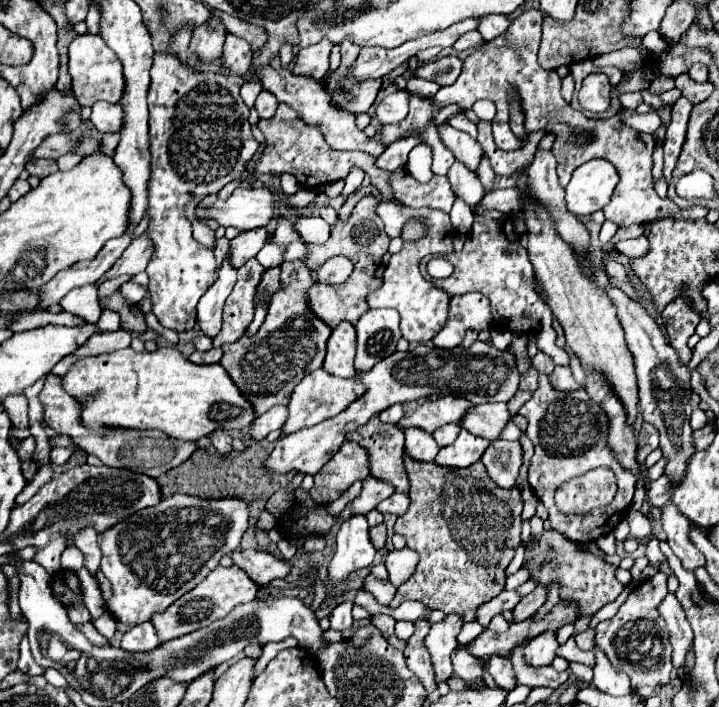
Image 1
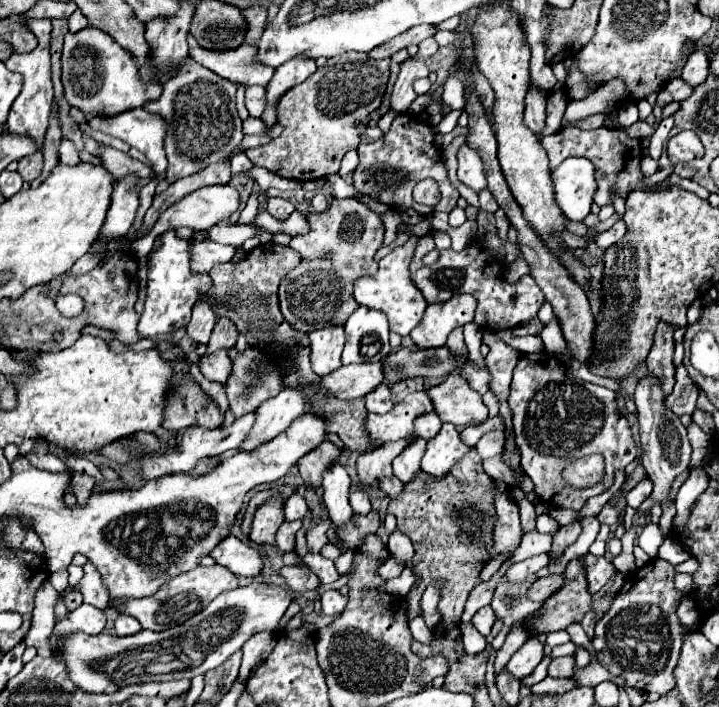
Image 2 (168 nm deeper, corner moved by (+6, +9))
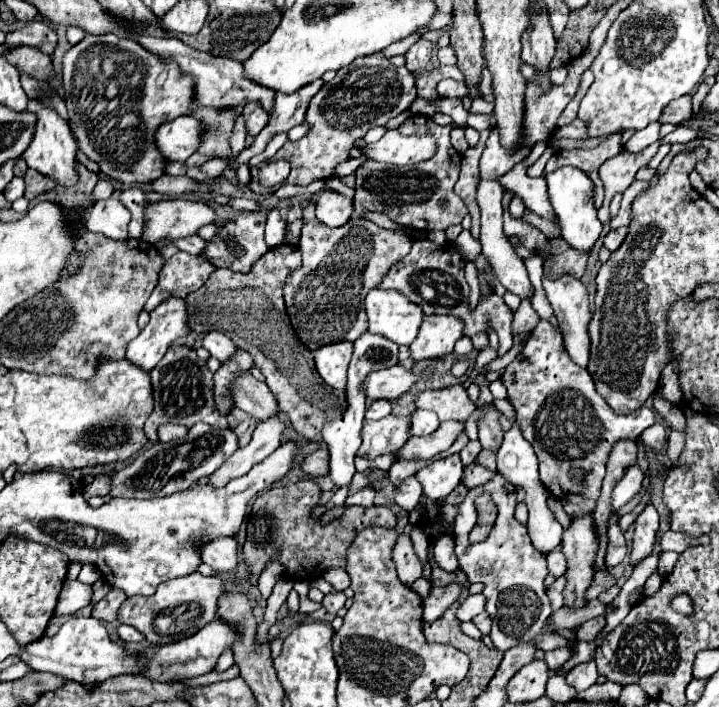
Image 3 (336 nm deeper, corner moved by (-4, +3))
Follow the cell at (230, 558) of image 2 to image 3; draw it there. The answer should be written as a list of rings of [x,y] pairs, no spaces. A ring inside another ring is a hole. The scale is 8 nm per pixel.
[[[218,538],[202,546],[204,564],[212,566],[216,572],[234,572],[238,568],[238,548],[236,538]]]

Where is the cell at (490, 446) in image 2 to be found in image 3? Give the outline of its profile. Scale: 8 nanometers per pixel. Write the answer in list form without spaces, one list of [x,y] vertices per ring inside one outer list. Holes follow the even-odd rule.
[[[496,410],[480,416],[478,430],[480,430],[480,444],[482,444],[482,448],[486,448],[486,450],[498,450],[502,446],[502,434],[504,434],[504,430],[498,424],[498,412]]]

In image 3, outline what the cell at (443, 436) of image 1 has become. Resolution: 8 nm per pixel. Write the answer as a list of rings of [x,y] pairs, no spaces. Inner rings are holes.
[[[416,410],[412,416],[412,436],[428,436],[440,426],[438,416],[430,410]]]

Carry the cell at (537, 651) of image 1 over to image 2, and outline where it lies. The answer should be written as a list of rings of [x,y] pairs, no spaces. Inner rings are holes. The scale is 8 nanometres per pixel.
[[[528,638],[522,648],[510,658],[506,670],[516,678],[516,680],[522,680],[526,676],[530,676],[534,672],[534,668],[540,664],[542,660],[542,648],[544,644],[538,642],[538,638]]]

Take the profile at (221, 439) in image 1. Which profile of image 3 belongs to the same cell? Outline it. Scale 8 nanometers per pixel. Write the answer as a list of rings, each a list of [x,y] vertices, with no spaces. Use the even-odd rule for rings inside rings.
[[[172,346],[150,374],[152,374],[152,386],[154,386],[154,412],[150,414],[144,426],[150,442],[158,440],[158,426],[166,422],[182,424],[186,428],[192,428],[196,422],[206,422],[220,430],[230,428],[226,416],[216,408],[216,402],[214,402],[212,372],[208,370],[206,362],[196,356],[192,348]]]

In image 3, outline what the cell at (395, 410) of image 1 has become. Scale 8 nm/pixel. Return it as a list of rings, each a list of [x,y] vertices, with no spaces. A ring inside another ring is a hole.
[[[378,400],[378,402],[370,404],[370,408],[366,410],[366,418],[368,420],[380,420],[380,418],[386,418],[390,412],[392,412],[390,402],[388,400]]]

